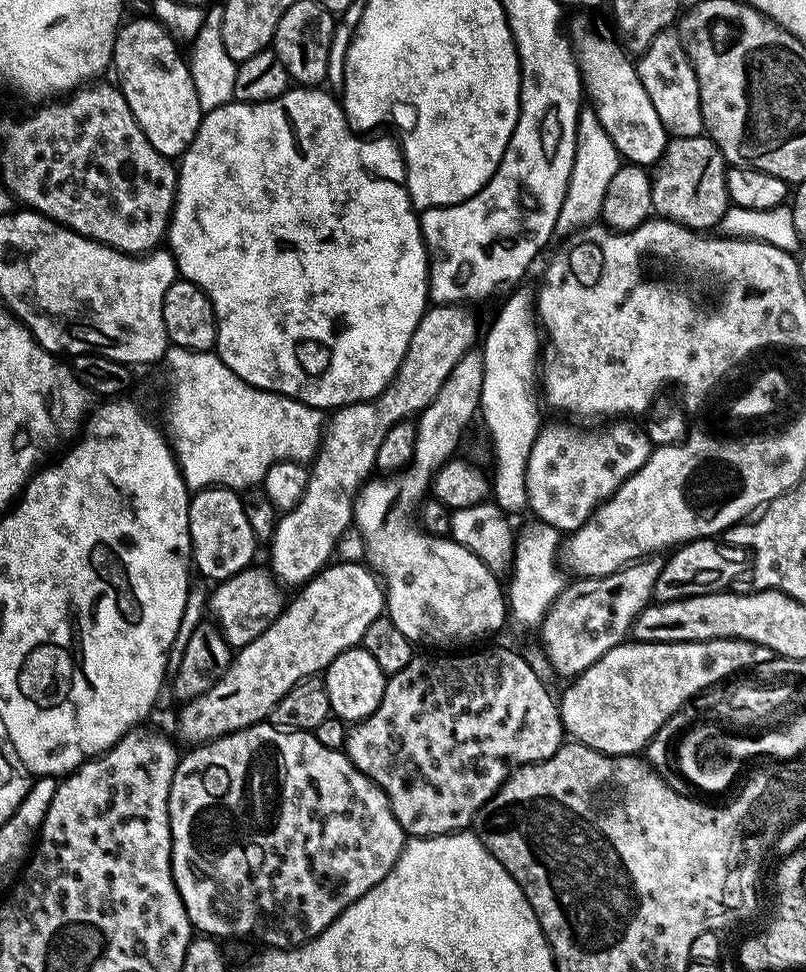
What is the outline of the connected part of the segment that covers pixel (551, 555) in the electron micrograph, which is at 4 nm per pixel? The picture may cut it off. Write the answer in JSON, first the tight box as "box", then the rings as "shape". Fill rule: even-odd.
{"box":[506,518,566,626],"shape":[[[530,518],[521,528],[517,529],[515,535],[515,553],[512,559],[510,586],[506,588],[506,604],[509,615],[515,625],[520,626],[520,616],[536,616],[538,626],[544,620],[550,606],[557,600],[558,594],[566,586],[566,579],[558,572],[555,564],[558,564],[559,551],[562,547],[562,534],[554,526],[544,523],[541,520]]]}

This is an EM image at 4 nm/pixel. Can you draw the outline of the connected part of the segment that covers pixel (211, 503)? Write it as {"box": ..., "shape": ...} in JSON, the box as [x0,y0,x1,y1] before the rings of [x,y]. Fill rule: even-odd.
{"box":[189,488,258,582],"shape":[[[201,488],[189,499],[192,558],[201,577],[209,582],[228,580],[253,563],[258,541],[246,519],[244,501],[239,491],[230,488]]]}

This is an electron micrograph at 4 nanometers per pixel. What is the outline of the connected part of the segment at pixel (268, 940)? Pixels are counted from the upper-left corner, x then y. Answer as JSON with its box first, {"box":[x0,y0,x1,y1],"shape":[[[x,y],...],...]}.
{"box":[168,722,406,950],"shape":[[[271,722],[252,724],[228,736],[220,736],[209,740],[207,744],[193,747],[179,757],[174,778],[170,786],[168,799],[168,817],[170,818],[170,834],[172,835],[172,877],[176,883],[178,894],[186,906],[186,914],[190,918],[193,929],[197,933],[213,938],[220,936],[253,936],[261,940],[264,946],[272,950],[297,948],[298,945],[312,940],[326,926],[330,926],[366,890],[378,886],[386,874],[398,862],[406,843],[406,833],[394,818],[390,810],[390,802],[386,794],[369,776],[364,776],[352,764],[352,759],[341,749],[322,746],[312,732],[297,732],[276,727]]]}

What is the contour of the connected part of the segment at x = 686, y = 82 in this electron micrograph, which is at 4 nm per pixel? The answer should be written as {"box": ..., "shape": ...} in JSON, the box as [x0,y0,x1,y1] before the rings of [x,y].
{"box":[635,30,704,137],"shape":[[[669,30],[658,34],[648,49],[639,53],[635,66],[638,78],[642,86],[646,86],[646,94],[650,94],[650,102],[654,102],[654,110],[658,110],[658,118],[662,118],[662,126],[669,137],[701,135],[704,132],[704,119],[698,78],[679,31]]]}

